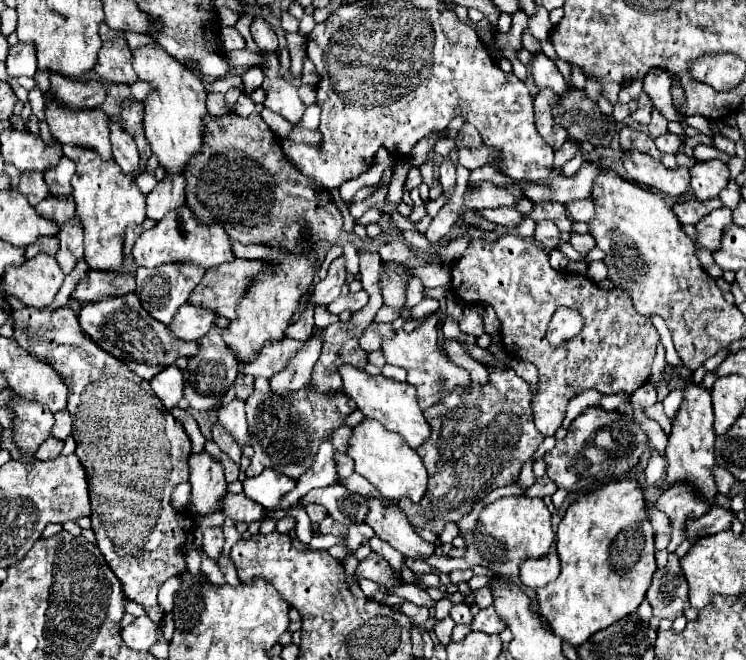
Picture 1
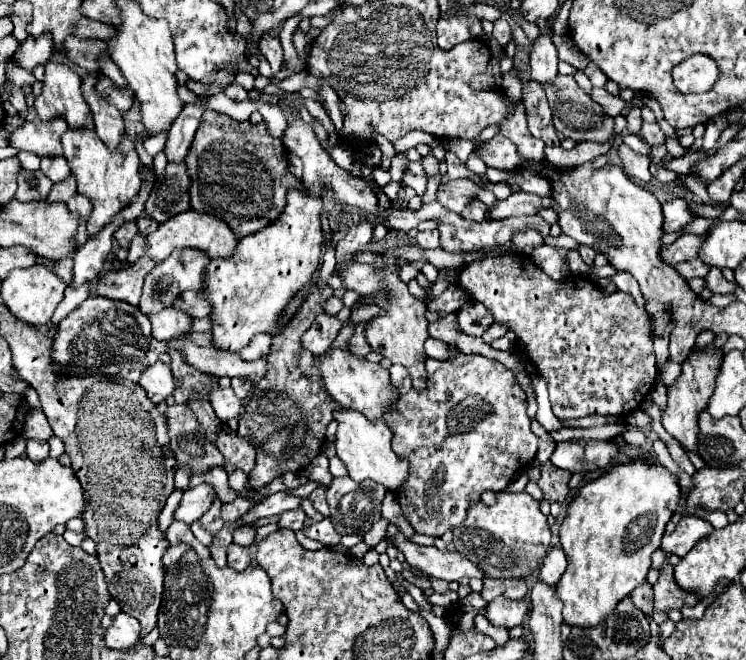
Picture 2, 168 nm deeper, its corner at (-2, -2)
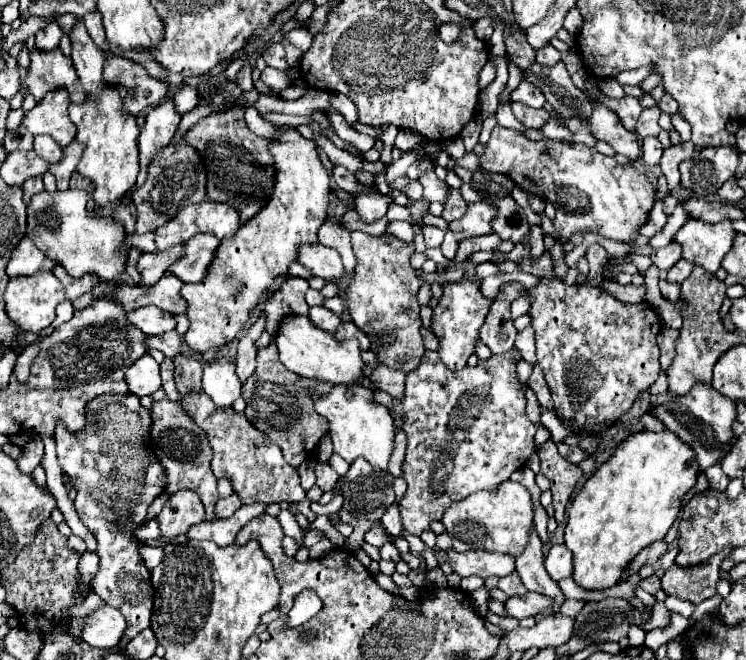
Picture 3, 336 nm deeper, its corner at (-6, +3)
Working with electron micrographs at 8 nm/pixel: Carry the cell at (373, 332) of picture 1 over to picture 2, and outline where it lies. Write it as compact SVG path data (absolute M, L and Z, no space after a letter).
M358 323L354 327L354 333L352 333L350 341L348 341L350 353L354 353L354 355L368 355L372 351L366 337L364 337L364 327L366 327L366 323Z

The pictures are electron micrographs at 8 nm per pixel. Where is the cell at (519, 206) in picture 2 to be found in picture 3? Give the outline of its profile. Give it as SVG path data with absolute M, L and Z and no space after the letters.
M490 202L470 204L470 210L466 212L464 218L450 222L450 230L458 242L462 242L470 236L490 234L492 232L492 220L496 214L498 214L498 208Z

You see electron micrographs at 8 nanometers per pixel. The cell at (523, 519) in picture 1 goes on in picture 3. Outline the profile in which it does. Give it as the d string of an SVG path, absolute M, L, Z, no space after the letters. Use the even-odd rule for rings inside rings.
M506 480L494 490L480 490L470 494L466 500L460 500L454 508L450 508L450 512L446 512L442 522L454 542L452 548L458 552L486 550L518 558L526 550L534 528L534 504L530 492L522 484ZM496 540L512 540L512 544L500 544Z

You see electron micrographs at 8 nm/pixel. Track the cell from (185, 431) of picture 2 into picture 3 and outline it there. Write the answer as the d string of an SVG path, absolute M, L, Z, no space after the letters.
M168 398L154 402L150 408L152 416L154 416L154 430L152 434L152 448L158 456L158 460L162 462L162 466L168 472L168 486L165 493L173 495L179 490L188 489L196 490L206 506L206 520L214 520L214 504L220 498L218 490L216 490L216 476L212 472L212 446L210 440L206 438L206 432L194 424L194 420L184 412L180 402L172 402Z

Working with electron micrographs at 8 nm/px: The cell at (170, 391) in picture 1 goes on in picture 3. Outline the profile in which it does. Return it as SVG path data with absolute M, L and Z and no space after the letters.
M142 356L142 360L134 362L132 368L126 372L126 382L130 392L136 396L150 396L156 390L162 388L162 378L160 378L160 364L150 356Z

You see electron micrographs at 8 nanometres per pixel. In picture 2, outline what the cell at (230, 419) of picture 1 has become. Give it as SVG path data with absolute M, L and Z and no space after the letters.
M232 387L212 389L210 391L210 405L220 421L228 421L240 413L240 399L234 395Z

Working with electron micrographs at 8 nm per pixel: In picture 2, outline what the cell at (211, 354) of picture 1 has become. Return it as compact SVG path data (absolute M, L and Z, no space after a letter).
M170 351L170 357L172 357L170 369L174 373L174 383L176 383L172 397L174 397L176 403L186 403L190 399L198 399L202 393L206 393L214 387L214 377L200 373L198 369L192 369L182 359L180 353Z

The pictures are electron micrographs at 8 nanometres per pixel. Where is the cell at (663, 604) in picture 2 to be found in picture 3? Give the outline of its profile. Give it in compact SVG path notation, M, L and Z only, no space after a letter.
M726 548L726 552L720 552L718 556L712 556L710 560L706 560L706 564L698 564L694 568L668 568L662 576L662 590L668 596L696 604L712 598L716 594L716 582L720 580L720 564L728 554L730 548Z

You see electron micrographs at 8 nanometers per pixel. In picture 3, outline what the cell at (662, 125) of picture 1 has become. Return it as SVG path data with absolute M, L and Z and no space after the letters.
M652 106L652 108L644 108L638 122L636 122L636 134L640 138L646 138L646 136L658 136L660 134L660 126L658 126L658 118L660 118L660 110L658 106Z

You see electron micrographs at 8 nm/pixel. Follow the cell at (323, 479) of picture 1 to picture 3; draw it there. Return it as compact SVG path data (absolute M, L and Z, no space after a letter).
M258 502L258 504L246 504L242 508L238 508L238 512L234 512L234 516L226 518L226 520L212 520L212 522L202 522L196 524L188 530L188 538L196 538L196 540L212 540L218 546L230 546L232 540L236 538L238 530L250 522L252 518L264 514L264 508L268 504Z

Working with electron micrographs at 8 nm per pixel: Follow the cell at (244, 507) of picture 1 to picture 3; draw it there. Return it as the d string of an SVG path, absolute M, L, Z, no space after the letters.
M232 494L232 496L226 498L226 500L220 498L218 504L216 504L216 516L218 516L218 518L230 518L240 506L242 506L242 502L240 502L238 494Z

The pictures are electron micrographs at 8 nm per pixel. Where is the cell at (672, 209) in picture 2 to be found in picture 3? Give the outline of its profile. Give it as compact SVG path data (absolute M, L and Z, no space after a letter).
M656 200L656 202L654 202L654 208L652 208L652 212L650 212L650 220L646 222L646 228L642 228L640 234L642 234L642 236L648 236L648 238L656 236L656 234L664 228L666 220L668 220L668 216L666 216L666 212L664 212L664 200Z

